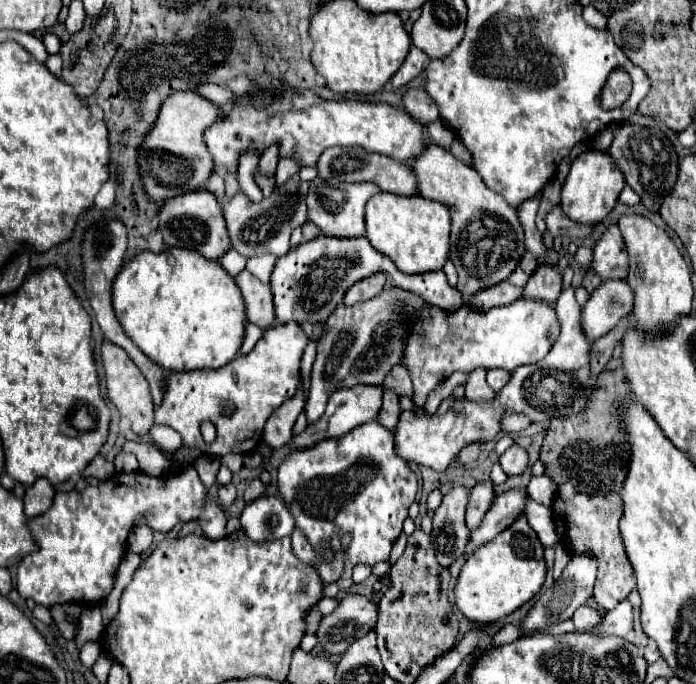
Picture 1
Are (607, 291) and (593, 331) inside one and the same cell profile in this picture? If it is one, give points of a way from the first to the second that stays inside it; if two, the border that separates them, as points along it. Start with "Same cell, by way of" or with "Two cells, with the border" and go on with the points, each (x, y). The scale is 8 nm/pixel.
Same cell, by way of (603, 311)

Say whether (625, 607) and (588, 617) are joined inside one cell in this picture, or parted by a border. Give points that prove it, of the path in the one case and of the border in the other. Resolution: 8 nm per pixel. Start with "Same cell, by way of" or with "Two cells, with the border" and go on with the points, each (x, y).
Two cells, with the border (591, 633), (593, 629), (596, 629), (598, 626), (603, 625), (603, 621), (606, 617), (607, 611)

